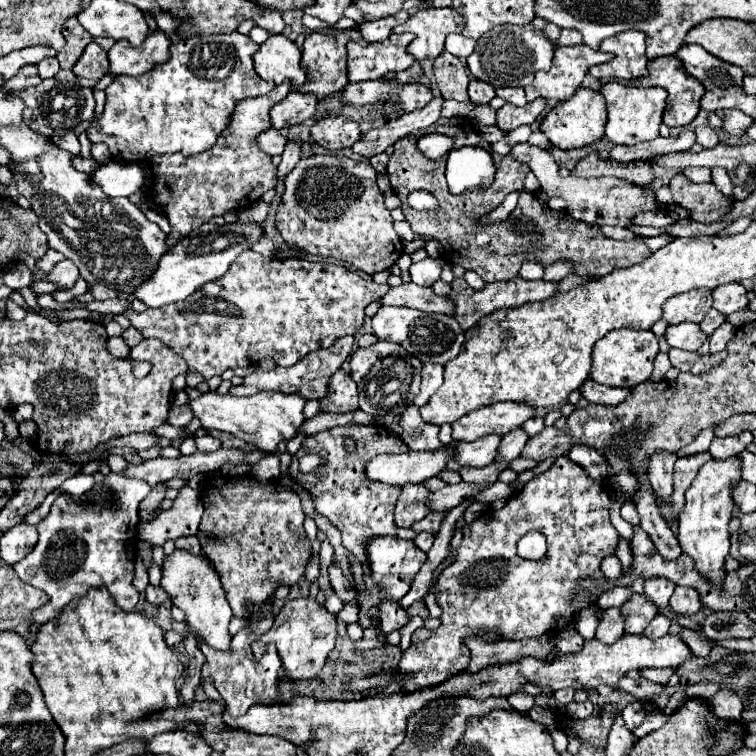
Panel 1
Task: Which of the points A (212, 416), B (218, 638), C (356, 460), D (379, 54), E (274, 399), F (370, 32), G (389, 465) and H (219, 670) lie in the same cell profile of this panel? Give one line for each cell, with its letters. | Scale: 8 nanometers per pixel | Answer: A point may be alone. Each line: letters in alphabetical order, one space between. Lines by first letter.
A E
B
C
D
F
G
H

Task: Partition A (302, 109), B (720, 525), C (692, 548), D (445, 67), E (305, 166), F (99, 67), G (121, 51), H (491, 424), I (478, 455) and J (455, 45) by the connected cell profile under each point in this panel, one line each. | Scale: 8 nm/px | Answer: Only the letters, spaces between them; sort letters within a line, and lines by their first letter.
A
B C
D
E
F
G
H
I
J

